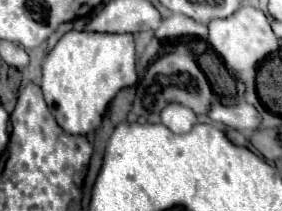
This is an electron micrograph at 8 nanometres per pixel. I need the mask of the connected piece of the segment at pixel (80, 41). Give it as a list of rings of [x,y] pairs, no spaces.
[[[67,32],[43,62],[41,90],[47,108],[59,122],[61,130],[75,136],[85,136],[97,130],[113,96],[137,82],[135,42],[131,34],[91,34]]]

